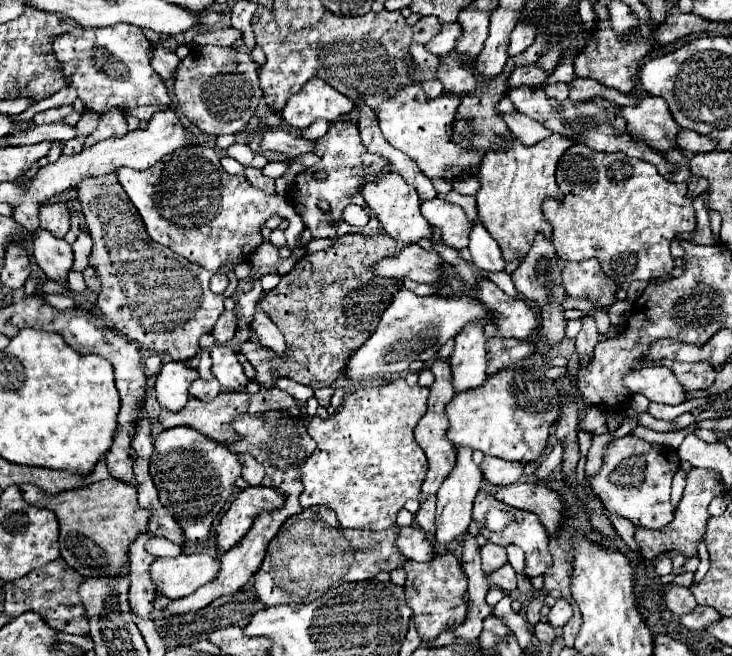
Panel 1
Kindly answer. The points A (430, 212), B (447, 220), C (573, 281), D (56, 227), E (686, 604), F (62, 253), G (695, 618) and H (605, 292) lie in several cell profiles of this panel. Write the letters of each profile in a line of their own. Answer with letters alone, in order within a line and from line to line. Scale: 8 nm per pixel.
A B
C H
D
E
F
G

